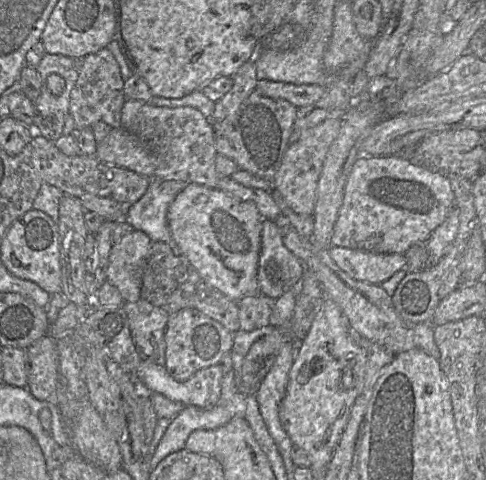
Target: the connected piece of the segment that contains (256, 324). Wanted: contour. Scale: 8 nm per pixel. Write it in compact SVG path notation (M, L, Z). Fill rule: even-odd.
M263 296L244 297L238 302L240 330L253 331L270 324L272 300Z

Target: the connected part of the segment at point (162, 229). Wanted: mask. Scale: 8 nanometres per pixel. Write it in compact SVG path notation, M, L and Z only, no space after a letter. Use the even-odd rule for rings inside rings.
M150 179L145 194L128 206L124 221L134 230L145 233L152 242L166 243L174 255L181 251L171 237L167 212L176 196L190 183Z

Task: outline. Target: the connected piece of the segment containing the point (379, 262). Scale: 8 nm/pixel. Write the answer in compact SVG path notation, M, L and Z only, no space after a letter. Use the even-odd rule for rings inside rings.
M331 246L327 250L334 263L352 279L381 284L406 267L403 254L377 254L368 251Z

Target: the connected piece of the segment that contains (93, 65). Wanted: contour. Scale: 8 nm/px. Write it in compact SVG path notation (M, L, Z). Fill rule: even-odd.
M103 48L80 60L80 72L70 93L69 114L74 118L76 132L103 121L112 129L121 127L121 111L126 100L120 67L112 51Z

